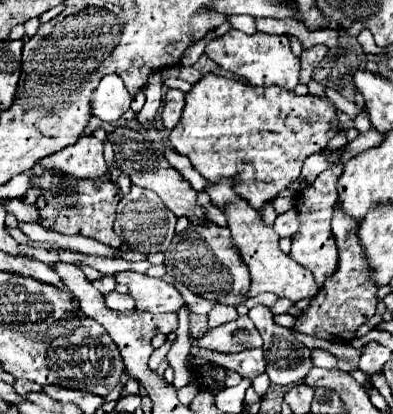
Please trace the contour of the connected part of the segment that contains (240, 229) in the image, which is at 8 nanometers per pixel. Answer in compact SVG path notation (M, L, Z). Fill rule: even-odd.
M219 181L219 183L209 183L207 185L207 193L211 197L211 201L225 211L225 215L229 217L229 229L231 229L231 237L235 241L235 245L241 251L243 261L247 263L249 271L251 271L251 289L245 295L247 299L257 297L259 293L273 293L277 297L285 297L293 303L301 301L301 299L313 299L319 293L319 287L315 287L315 279L311 275L311 271L307 271L305 267L301 267L299 263L295 263L289 255L285 255L279 249L279 235L273 231L273 227L267 227L261 219L261 213L255 211L247 201L243 201L235 189L233 189L233 181Z

